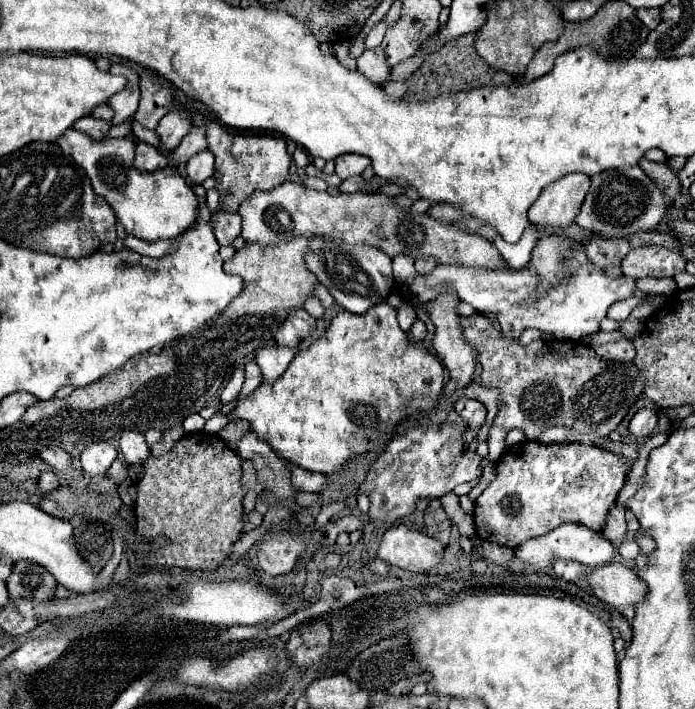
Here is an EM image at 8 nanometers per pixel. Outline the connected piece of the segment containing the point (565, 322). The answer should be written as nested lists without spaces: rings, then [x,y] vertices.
[[[577,247],[571,257],[567,259],[567,271],[571,273],[571,279],[567,279],[565,283],[553,287],[549,293],[541,295],[541,299],[537,299],[533,305],[525,305],[525,299],[535,291],[537,287],[537,273],[533,273],[531,269],[521,269],[521,271],[485,271],[485,269],[471,269],[471,267],[445,267],[445,265],[437,265],[435,271],[431,275],[417,275],[417,279],[409,285],[409,293],[403,291],[405,295],[409,295],[409,301],[413,305],[419,305],[419,303],[425,303],[425,301],[431,301],[435,299],[443,289],[453,289],[453,293],[469,303],[471,307],[475,307],[477,313],[485,313],[485,315],[493,315],[501,329],[503,329],[503,335],[509,337],[509,339],[519,339],[521,333],[525,329],[539,329],[541,333],[547,333],[555,339],[569,339],[569,341],[577,341],[579,337],[583,335],[589,335],[589,333],[595,333],[599,331],[599,323],[605,319],[607,315],[607,309],[615,303],[615,301],[621,301],[621,299],[627,299],[635,293],[635,281],[621,275],[617,279],[611,279],[607,277],[599,267],[595,267],[587,257],[585,257],[585,251],[583,247]]]

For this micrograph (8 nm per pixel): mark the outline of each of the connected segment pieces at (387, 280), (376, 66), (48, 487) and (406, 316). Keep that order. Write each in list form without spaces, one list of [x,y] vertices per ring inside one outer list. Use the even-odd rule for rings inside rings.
[[[315,237],[309,239],[309,253],[305,255],[305,263],[319,283],[331,291],[337,305],[357,315],[363,315],[377,303],[383,303],[393,289],[391,257],[371,245],[347,245],[335,239]]]
[[[381,47],[367,49],[361,57],[357,57],[357,69],[373,83],[385,83],[391,67],[385,61],[385,53]]]
[[[45,471],[45,473],[41,473],[41,475],[37,477],[37,487],[39,487],[41,493],[49,493],[49,491],[53,491],[53,489],[59,487],[59,479],[57,479],[55,473]]]
[[[405,305],[403,309],[397,311],[397,319],[399,319],[399,325],[401,325],[405,331],[409,331],[411,325],[413,325],[413,321],[416,319],[415,309],[413,309],[411,305]]]

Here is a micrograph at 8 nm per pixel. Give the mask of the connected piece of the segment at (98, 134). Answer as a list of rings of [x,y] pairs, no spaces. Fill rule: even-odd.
[[[85,115],[85,117],[79,119],[77,125],[73,125],[73,129],[77,129],[77,131],[89,135],[89,137],[95,139],[95,141],[99,141],[99,139],[103,139],[103,137],[109,133],[111,123],[109,123],[109,121],[103,121],[103,119],[95,119],[95,117],[91,117],[91,115]]]

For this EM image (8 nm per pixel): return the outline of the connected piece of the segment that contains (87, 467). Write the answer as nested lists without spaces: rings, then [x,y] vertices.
[[[93,443],[81,453],[83,471],[93,479],[107,477],[107,471],[115,459],[117,459],[117,449],[109,443]]]

